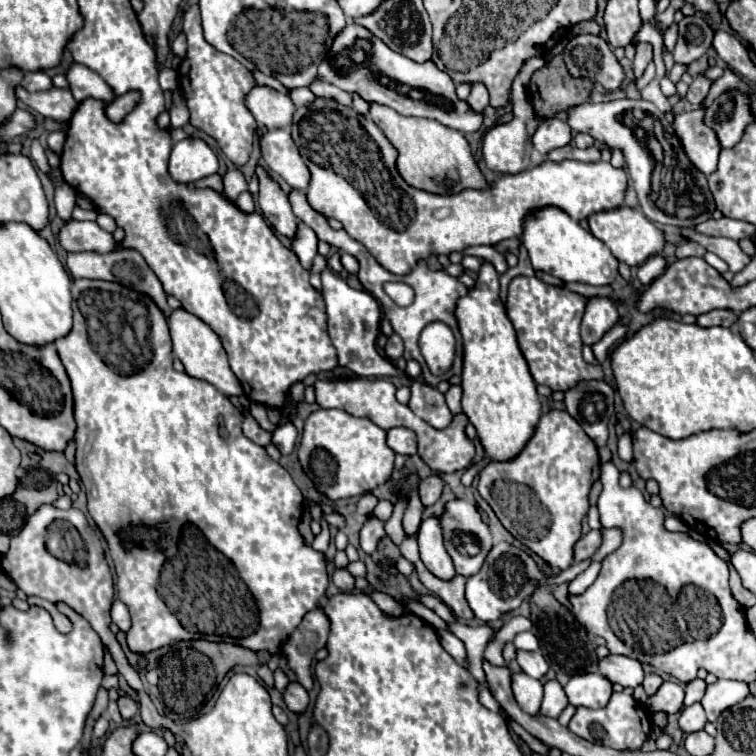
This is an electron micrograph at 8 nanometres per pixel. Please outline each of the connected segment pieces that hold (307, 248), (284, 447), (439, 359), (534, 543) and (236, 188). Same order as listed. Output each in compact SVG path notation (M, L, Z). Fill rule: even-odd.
M298 222L298 230L296 230L294 238L290 240L290 244L292 244L292 250L294 250L294 254L298 256L302 268L310 271L314 256L318 254L318 252L316 252L316 244L318 244L316 234L314 234L310 228L306 228L306 224Z
M290 422L284 424L284 426L280 426L280 428L276 428L274 430L274 436L272 436L272 444L284 456L288 456L294 450L294 446L296 446L296 428Z
M442 322L428 324L420 336L420 352L434 376L448 372L456 356L456 338L450 326Z
M552 410L542 414L534 436L518 458L510 462L490 462L480 472L478 492L516 540L520 540L552 568L566 570L574 560L574 544L582 536L582 518L588 512L588 492L594 482L592 472L598 464L600 458L596 444L590 440L590 436L586 436L586 432L582 432L582 426L566 410Z
M230 170L226 176L224 176L224 190L222 190L222 196L230 202L234 202L238 198L240 192L248 190L248 184L242 176L240 170Z

